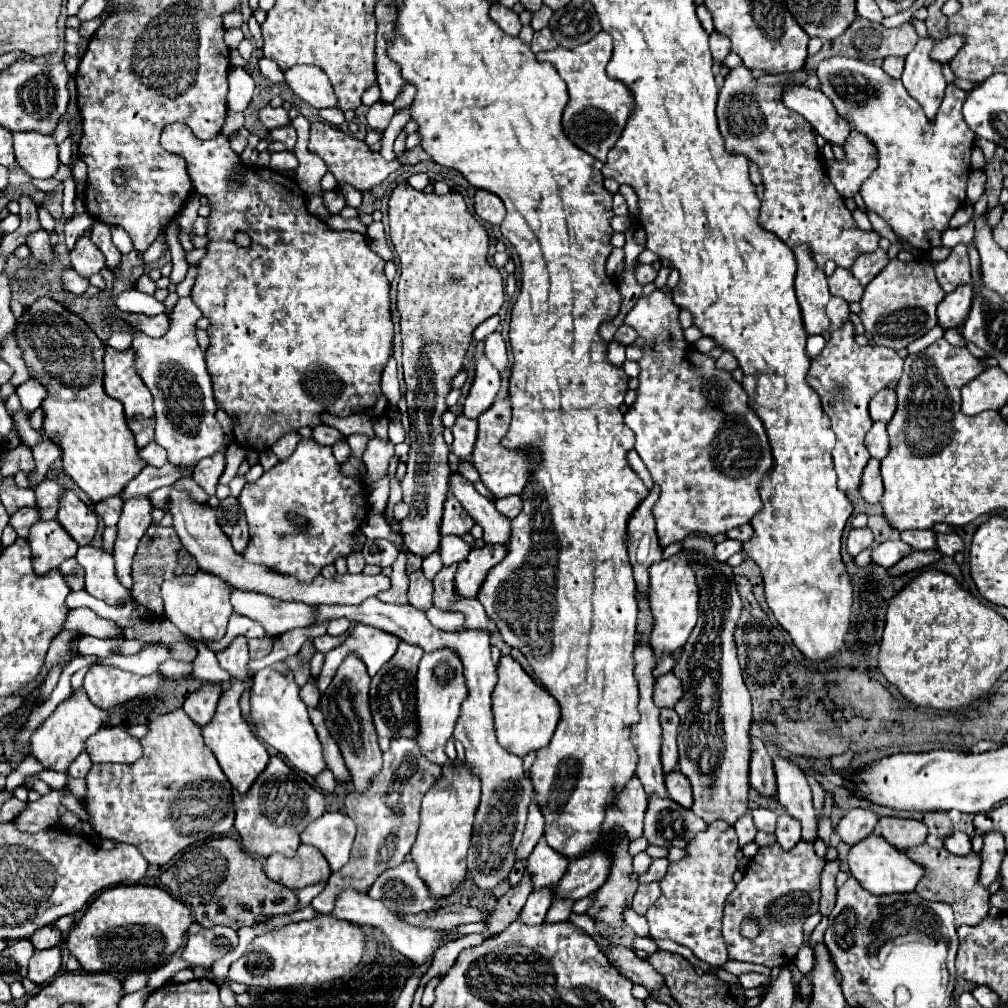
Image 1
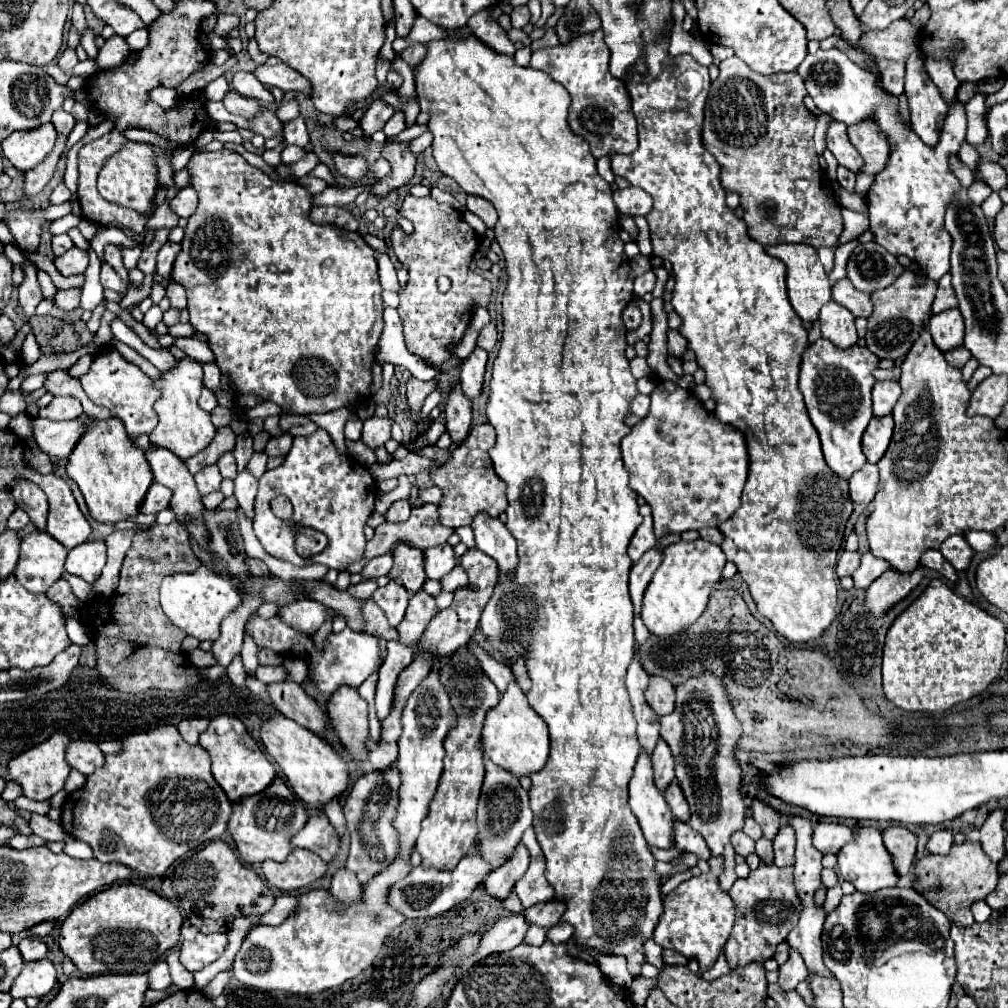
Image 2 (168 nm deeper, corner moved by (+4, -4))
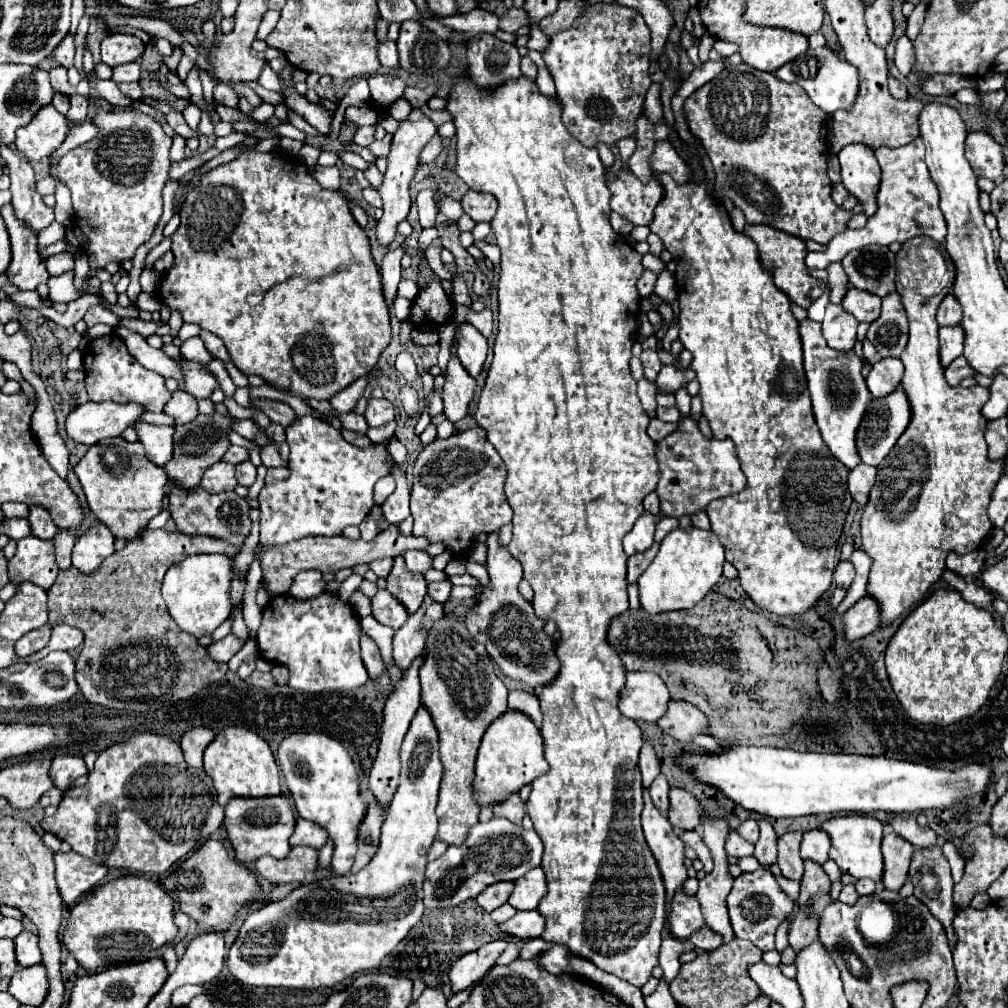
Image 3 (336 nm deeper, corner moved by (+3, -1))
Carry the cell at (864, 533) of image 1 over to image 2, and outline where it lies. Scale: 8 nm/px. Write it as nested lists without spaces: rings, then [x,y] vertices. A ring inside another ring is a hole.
[[[843,550],[841,556],[839,556],[839,562],[837,562],[837,568],[835,568],[837,576],[839,578],[851,576],[859,568],[859,558],[861,558],[859,552],[847,552],[847,550]]]

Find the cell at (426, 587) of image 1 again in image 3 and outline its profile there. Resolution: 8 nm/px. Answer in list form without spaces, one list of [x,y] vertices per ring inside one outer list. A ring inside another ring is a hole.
[[[424,597],[424,603],[416,613],[408,617],[408,621],[394,633],[394,659],[400,669],[408,669],[408,665],[420,655],[424,649],[424,633],[428,633],[428,625],[444,617],[444,605]]]

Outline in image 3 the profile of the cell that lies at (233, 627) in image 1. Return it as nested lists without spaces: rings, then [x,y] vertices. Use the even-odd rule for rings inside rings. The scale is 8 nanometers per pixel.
[[[322,593],[308,601],[300,601],[290,595],[270,599],[262,611],[256,641],[262,659],[282,663],[290,669],[288,685],[292,689],[320,693],[348,691],[370,681],[360,657],[358,637],[358,617],[350,615],[350,605],[344,605],[336,595]]]

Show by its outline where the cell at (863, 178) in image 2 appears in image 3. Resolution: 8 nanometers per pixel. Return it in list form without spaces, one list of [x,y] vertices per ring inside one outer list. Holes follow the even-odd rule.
[[[740,63],[740,65],[734,65],[734,67],[728,67],[724,69],[718,77],[714,77],[712,81],[708,81],[706,85],[702,85],[700,89],[696,89],[684,103],[684,109],[686,109],[686,115],[688,115],[688,127],[690,131],[696,135],[696,139],[700,139],[700,143],[704,145],[710,161],[712,161],[712,167],[714,167],[714,173],[716,173],[716,193],[718,197],[728,197],[732,199],[732,203],[744,211],[746,215],[746,223],[748,225],[770,225],[778,231],[784,231],[788,235],[794,235],[794,237],[800,237],[804,241],[812,239],[816,243],[828,243],[832,237],[836,237],[836,233],[842,233],[846,227],[848,227],[848,221],[852,215],[860,213],[860,205],[856,205],[854,209],[850,211],[844,211],[844,209],[838,209],[838,205],[832,201],[830,197],[830,191],[832,191],[832,183],[826,175],[826,157],[828,157],[828,115],[816,107],[812,103],[812,99],[808,97],[808,93],[804,93],[804,89],[800,89],[800,85],[792,85],[792,83],[786,83],[786,81],[780,81],[778,77],[774,77],[774,73],[764,73],[764,71],[758,71],[758,69],[752,69],[750,65],[746,63]]]

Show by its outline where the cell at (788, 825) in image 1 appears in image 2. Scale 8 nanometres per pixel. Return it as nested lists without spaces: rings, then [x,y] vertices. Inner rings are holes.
[[[781,826],[779,834],[773,840],[775,848],[775,864],[779,868],[795,864],[795,830],[791,826]]]

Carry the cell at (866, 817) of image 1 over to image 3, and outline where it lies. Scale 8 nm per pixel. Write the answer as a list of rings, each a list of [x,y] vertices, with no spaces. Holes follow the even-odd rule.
[[[812,829],[804,833],[804,841],[800,847],[802,859],[812,859],[822,865],[828,859],[828,849],[830,849],[828,833],[822,833],[822,829]]]

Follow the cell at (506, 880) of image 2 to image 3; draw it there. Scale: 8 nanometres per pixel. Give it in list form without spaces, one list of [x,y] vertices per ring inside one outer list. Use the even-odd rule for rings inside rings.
[[[500,881],[500,883],[490,885],[488,889],[484,889],[484,891],[476,897],[476,901],[478,901],[478,905],[480,905],[482,909],[486,909],[486,911],[490,913],[490,911],[494,911],[496,907],[500,907],[500,905],[504,905],[504,903],[508,901],[512,889],[514,889],[514,881],[506,881],[506,883]]]

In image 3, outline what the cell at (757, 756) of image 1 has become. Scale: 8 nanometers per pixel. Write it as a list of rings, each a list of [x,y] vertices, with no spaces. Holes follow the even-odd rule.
[[[760,819],[758,825],[760,825],[760,839],[758,839],[758,843],[756,843],[754,857],[756,857],[764,867],[768,867],[768,865],[776,863],[776,851],[778,851],[776,841],[778,841],[778,837],[776,837],[776,831],[774,831],[774,827],[772,827],[770,821]]]

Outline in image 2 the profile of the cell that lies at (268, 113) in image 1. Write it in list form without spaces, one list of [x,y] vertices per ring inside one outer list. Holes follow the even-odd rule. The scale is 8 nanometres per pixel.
[[[229,90],[223,98],[223,106],[231,112],[231,114],[239,114],[239,116],[255,116],[255,112],[259,112],[259,102],[253,98],[245,98],[241,94],[237,94],[235,90]]]

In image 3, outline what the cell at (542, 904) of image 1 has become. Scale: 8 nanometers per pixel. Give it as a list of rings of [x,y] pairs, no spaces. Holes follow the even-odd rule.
[[[496,939],[496,941],[490,941],[490,943],[482,945],[480,949],[472,951],[472,953],[466,953],[464,957],[460,957],[450,969],[452,989],[454,991],[464,991],[472,983],[480,981],[486,975],[486,971],[496,963],[496,959],[506,949],[506,945],[508,945],[508,941]]]

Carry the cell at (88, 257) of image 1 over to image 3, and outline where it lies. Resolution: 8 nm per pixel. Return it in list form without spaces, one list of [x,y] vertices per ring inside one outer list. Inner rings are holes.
[[[64,251],[64,253],[52,255],[46,261],[46,269],[50,275],[62,275],[62,273],[74,269],[74,261],[76,261],[76,255],[72,255],[70,251]]]

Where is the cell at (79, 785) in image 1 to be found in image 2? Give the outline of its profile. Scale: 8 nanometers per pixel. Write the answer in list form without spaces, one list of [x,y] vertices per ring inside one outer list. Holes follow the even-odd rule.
[[[55,734],[55,736],[51,736],[51,740],[45,740],[43,744],[15,756],[7,764],[9,776],[11,776],[13,782],[17,782],[21,786],[23,796],[27,796],[31,800],[47,800],[47,798],[55,796],[63,788],[63,784],[65,784],[65,780],[69,776],[69,770],[71,770],[69,764],[65,762],[67,744],[69,744],[69,738],[65,734]]]

